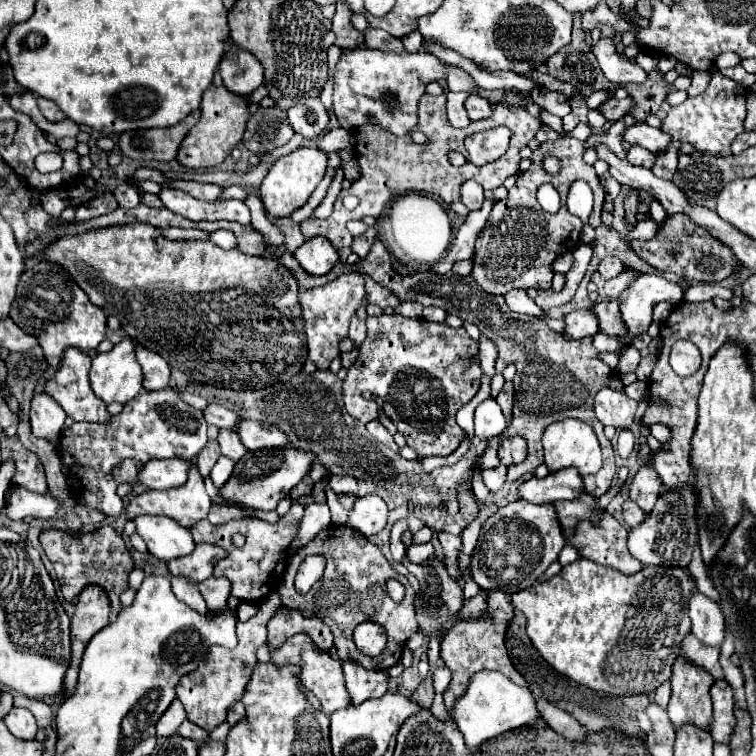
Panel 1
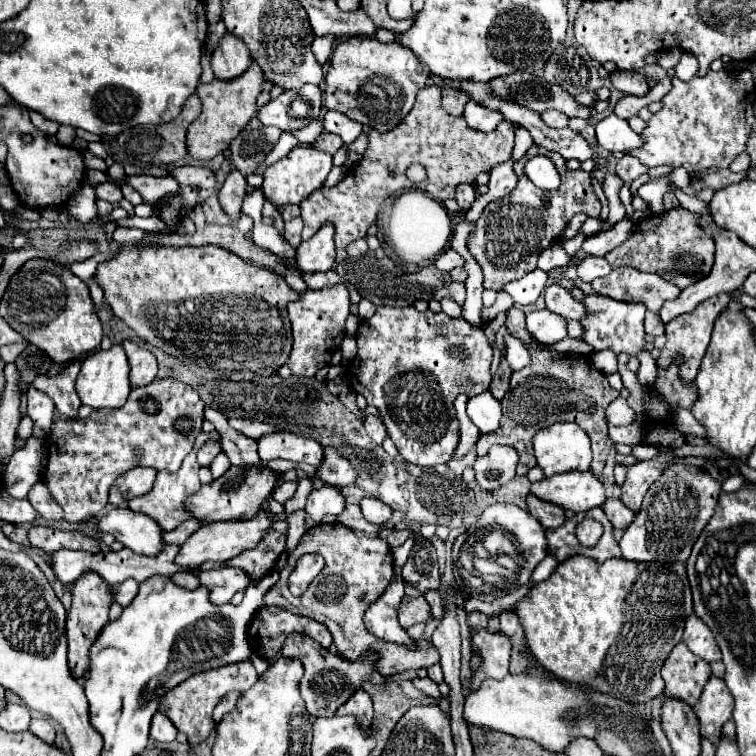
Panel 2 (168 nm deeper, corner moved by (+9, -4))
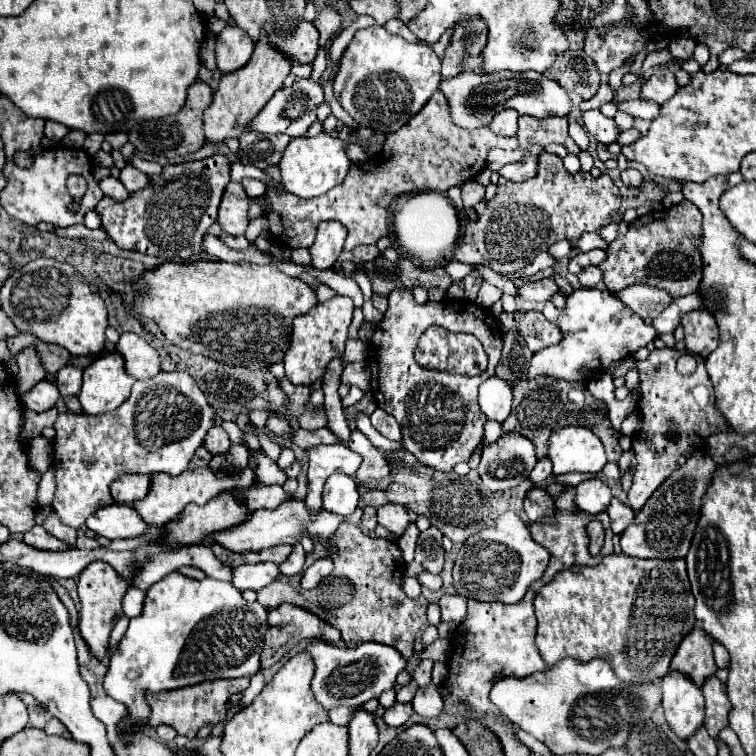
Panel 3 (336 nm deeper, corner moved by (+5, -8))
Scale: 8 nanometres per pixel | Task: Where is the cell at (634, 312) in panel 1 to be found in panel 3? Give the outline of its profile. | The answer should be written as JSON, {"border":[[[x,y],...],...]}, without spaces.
{"border":[[[576,289],[568,295],[564,309],[558,309],[548,301],[542,313],[562,331],[562,341],[534,353],[528,367],[528,379],[554,377],[586,383],[586,379],[594,377],[596,373],[604,373],[612,363],[634,355],[640,347],[646,347],[656,339],[654,327],[646,325],[630,307],[612,297],[612,293],[606,289]]]}

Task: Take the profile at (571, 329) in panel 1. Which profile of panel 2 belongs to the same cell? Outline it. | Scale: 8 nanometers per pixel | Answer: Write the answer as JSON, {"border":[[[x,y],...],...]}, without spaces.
{"border":[[[548,309],[532,311],[526,315],[526,325],[534,341],[540,341],[542,345],[552,345],[568,337],[566,331],[566,319],[550,313]]]}

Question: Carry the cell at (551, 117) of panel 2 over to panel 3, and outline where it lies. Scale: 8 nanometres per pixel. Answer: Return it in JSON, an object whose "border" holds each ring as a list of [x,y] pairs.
{"border":[[[520,117],[516,137],[520,141],[520,149],[526,149],[528,145],[564,143],[564,147],[572,155],[580,155],[580,151],[582,151],[568,135],[568,119],[566,117],[550,117],[550,119]]]}

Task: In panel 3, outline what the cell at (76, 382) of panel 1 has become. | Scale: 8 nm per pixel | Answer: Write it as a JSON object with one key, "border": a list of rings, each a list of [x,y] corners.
{"border":[[[66,365],[56,375],[56,385],[60,389],[60,395],[78,395],[78,389],[82,387],[82,369],[74,365]]]}

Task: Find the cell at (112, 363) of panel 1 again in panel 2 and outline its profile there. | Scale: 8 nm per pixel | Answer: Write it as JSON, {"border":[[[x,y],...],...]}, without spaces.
{"border":[[[112,345],[112,349],[108,349],[108,351],[90,353],[82,361],[82,369],[80,369],[78,379],[76,379],[76,391],[78,391],[80,401],[92,409],[122,407],[132,391],[130,381],[128,381],[128,373],[130,373],[130,365],[128,365],[126,353],[120,345]]]}

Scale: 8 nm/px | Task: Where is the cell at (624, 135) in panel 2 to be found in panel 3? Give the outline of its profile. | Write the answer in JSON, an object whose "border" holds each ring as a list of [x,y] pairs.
{"border":[[[590,109],[590,111],[584,111],[584,127],[586,131],[596,139],[600,141],[602,145],[610,145],[616,141],[618,137],[618,127],[614,123],[614,119],[608,119],[604,117],[598,109]]]}

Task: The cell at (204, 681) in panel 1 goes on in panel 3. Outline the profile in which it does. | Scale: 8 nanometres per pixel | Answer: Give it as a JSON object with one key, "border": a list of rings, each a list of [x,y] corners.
{"border":[[[216,679],[216,681],[204,681],[198,685],[172,689],[172,691],[160,691],[160,693],[146,693],[146,703],[150,705],[150,717],[146,719],[146,725],[158,727],[158,725],[170,725],[176,729],[176,733],[186,735],[188,739],[194,739],[198,729],[206,723],[218,725],[226,721],[226,701],[234,693],[246,691],[250,685],[250,679]]]}

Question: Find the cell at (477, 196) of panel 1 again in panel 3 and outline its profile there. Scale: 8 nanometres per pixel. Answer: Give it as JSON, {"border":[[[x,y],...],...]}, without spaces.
{"border":[[[468,179],[462,183],[462,203],[466,209],[474,207],[484,197],[484,185],[480,185],[476,179]]]}

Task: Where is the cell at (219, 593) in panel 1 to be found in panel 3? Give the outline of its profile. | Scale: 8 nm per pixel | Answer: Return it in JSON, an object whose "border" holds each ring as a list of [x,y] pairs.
{"border":[[[262,561],[262,563],[254,563],[254,565],[244,563],[234,569],[232,585],[238,587],[240,591],[246,591],[246,589],[258,591],[258,589],[270,585],[278,577],[280,577],[280,567],[272,561]]]}

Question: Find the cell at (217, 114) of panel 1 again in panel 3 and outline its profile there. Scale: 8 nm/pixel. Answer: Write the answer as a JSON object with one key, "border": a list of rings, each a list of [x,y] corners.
{"border":[[[262,31],[250,61],[242,69],[222,75],[220,87],[214,93],[214,101],[204,113],[206,141],[218,143],[228,137],[240,137],[240,133],[246,131],[246,121],[250,121],[250,117],[256,117],[258,109],[262,109],[262,105],[266,105],[266,101],[274,95],[274,91],[282,87],[292,65],[294,65],[292,59],[274,45],[270,45],[266,31]]]}

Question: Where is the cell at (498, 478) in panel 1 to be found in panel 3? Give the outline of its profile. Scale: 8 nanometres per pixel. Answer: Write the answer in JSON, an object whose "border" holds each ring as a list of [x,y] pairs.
{"border":[[[504,433],[498,441],[482,447],[478,473],[488,489],[510,489],[528,479],[536,461],[536,449],[530,439],[520,433]]]}

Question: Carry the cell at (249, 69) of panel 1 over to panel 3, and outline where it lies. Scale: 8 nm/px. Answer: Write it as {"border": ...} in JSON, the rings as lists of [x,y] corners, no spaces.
{"border":[[[228,25],[216,37],[216,61],[222,73],[232,73],[244,67],[254,51],[254,41],[240,27]]]}

